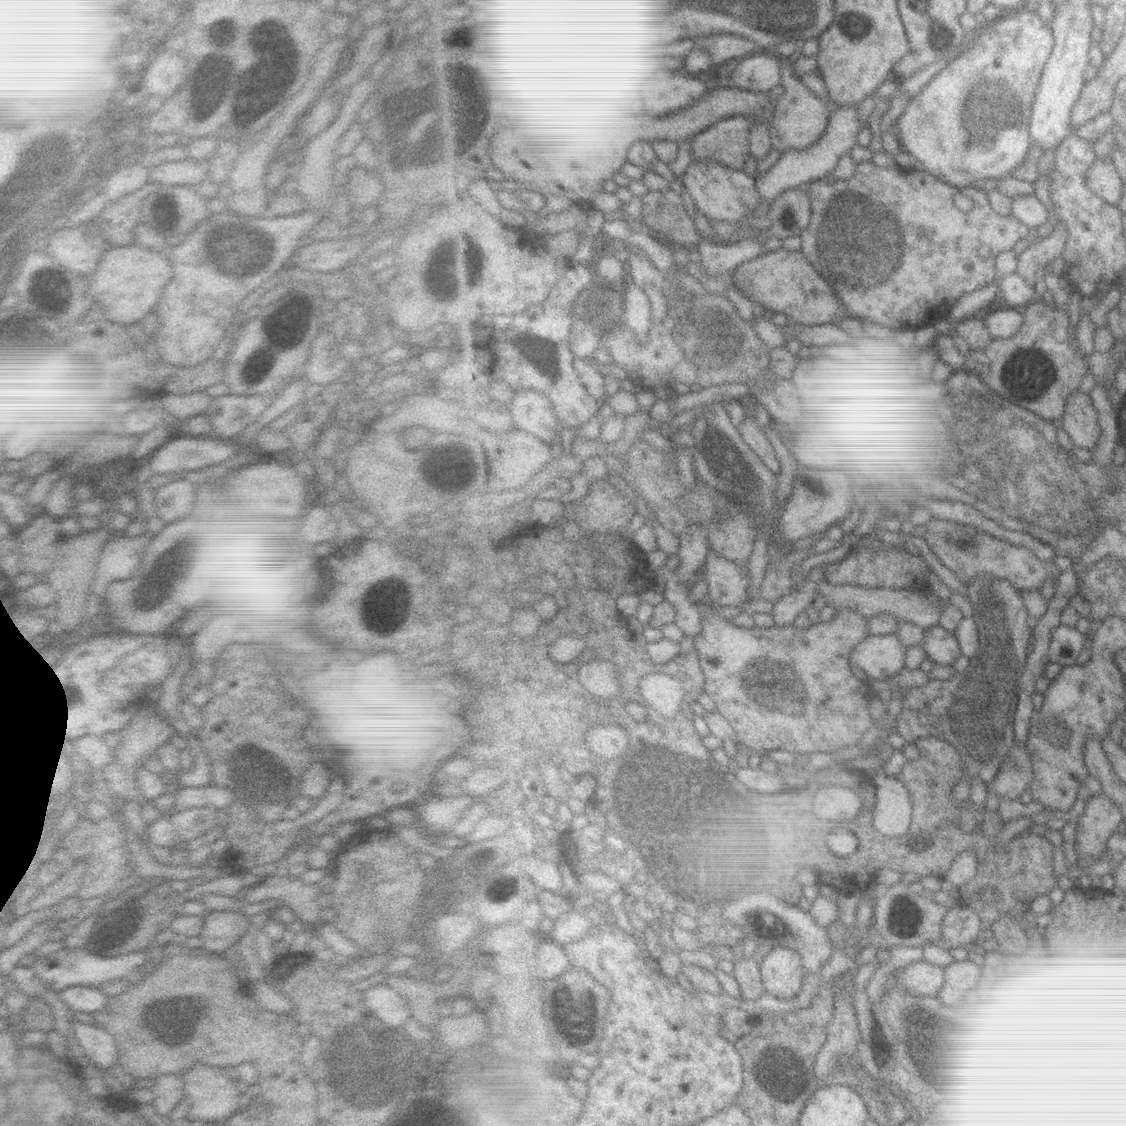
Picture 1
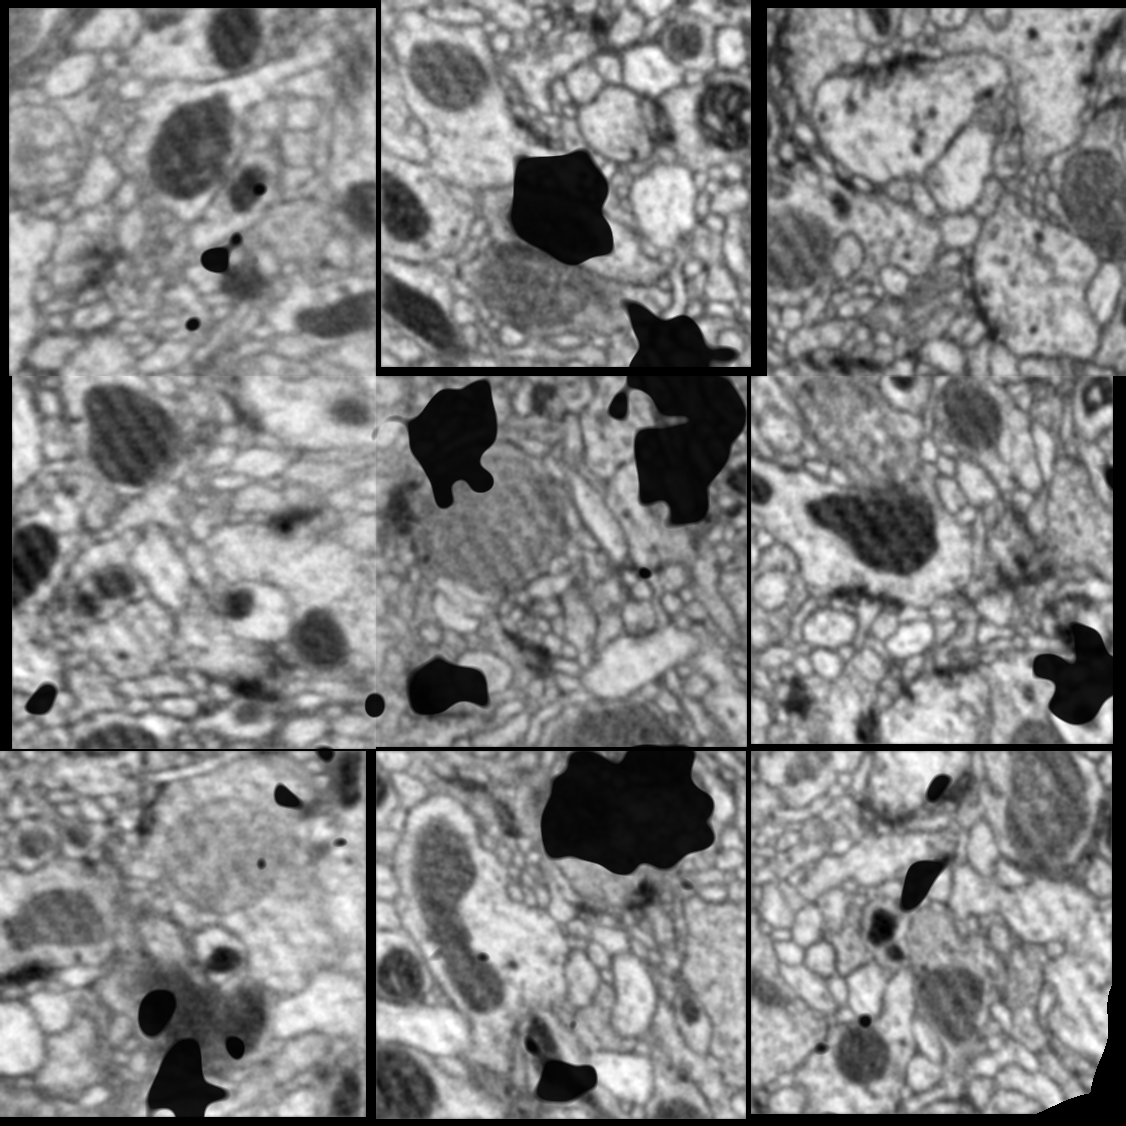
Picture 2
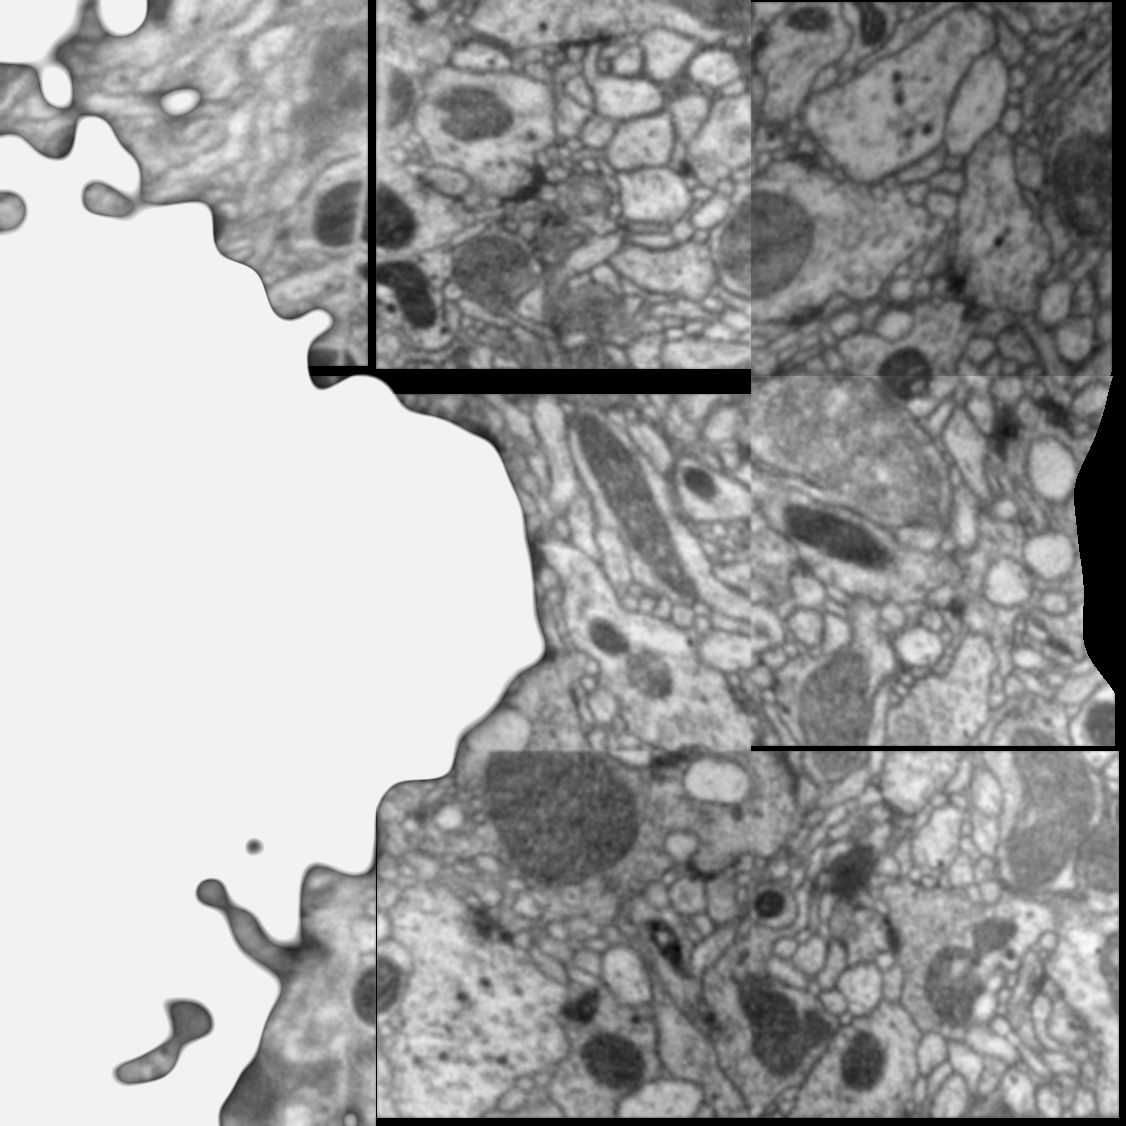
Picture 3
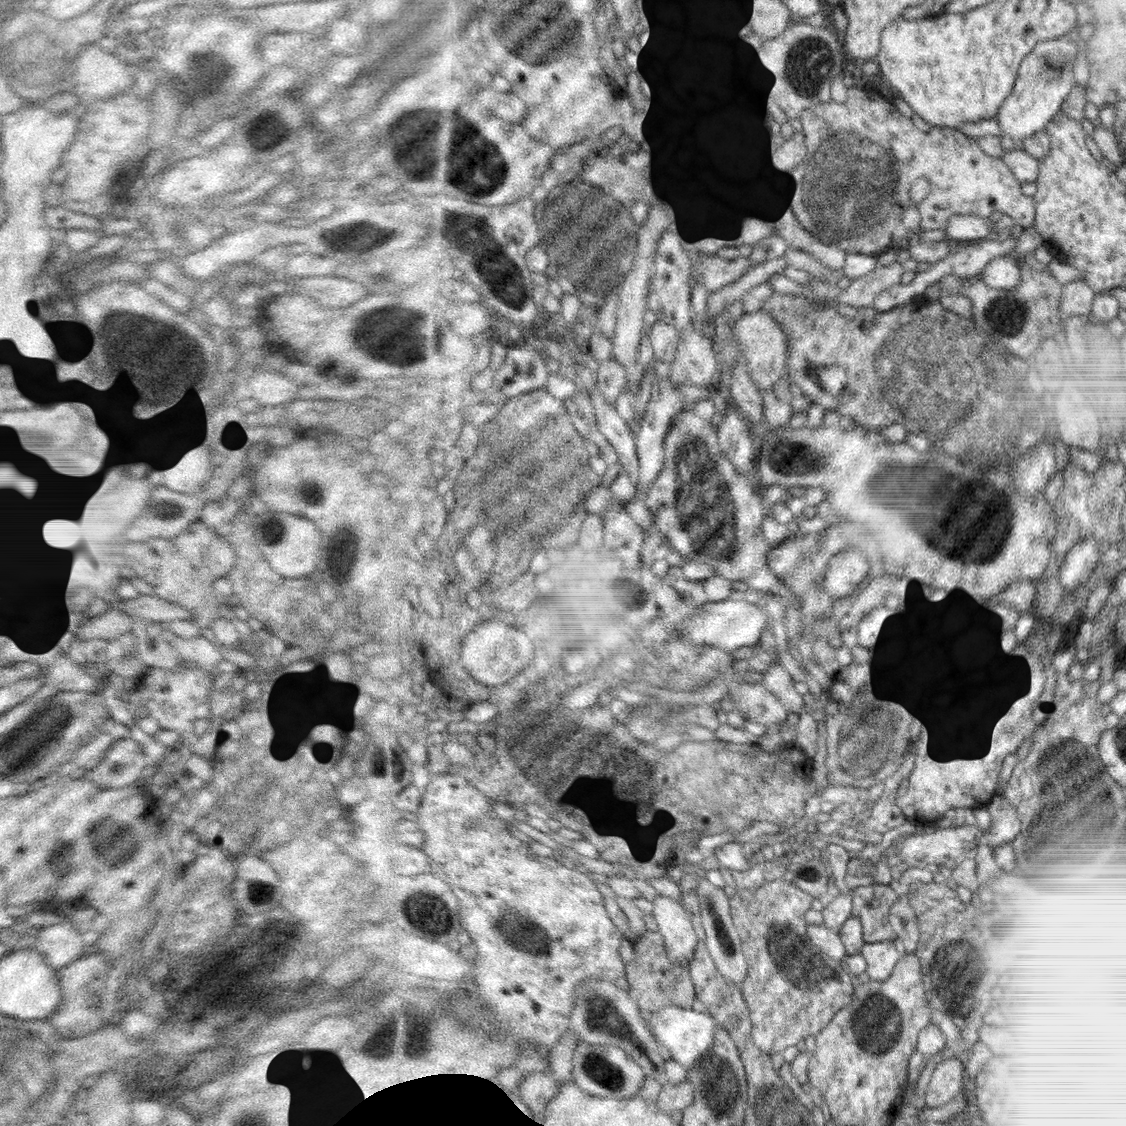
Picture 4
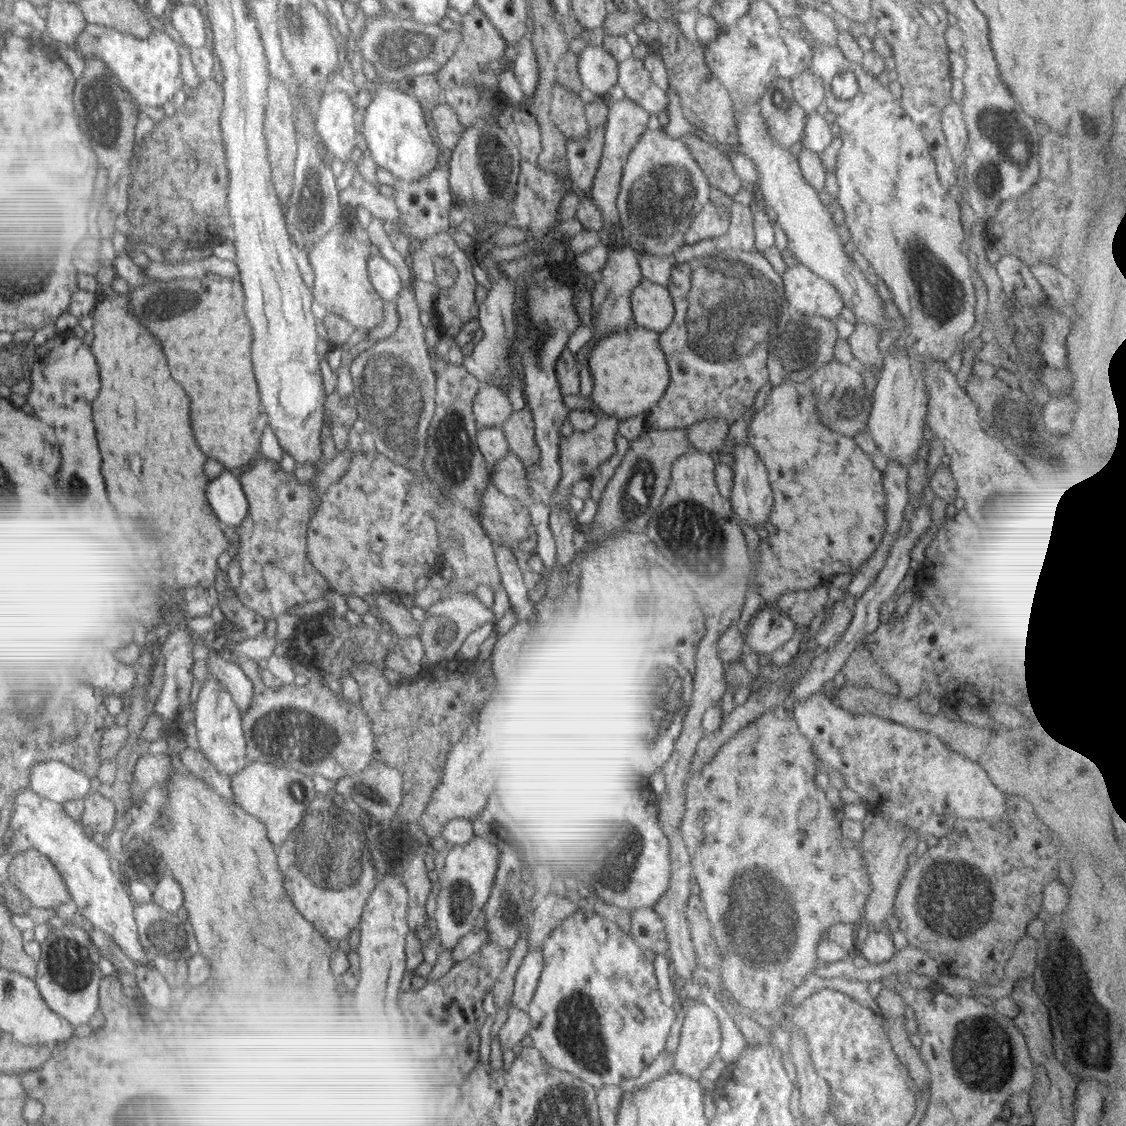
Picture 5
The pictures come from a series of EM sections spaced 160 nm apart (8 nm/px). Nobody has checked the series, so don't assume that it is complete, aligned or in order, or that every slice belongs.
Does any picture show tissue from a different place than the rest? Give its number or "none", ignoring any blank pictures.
5

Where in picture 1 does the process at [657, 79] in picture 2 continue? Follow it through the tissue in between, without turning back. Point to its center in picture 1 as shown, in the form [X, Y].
[670, 91]

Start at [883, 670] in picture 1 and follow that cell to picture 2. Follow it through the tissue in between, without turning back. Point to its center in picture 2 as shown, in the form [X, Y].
[623, 668]

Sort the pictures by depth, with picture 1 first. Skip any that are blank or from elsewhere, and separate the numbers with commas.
1, 3, 4, 2

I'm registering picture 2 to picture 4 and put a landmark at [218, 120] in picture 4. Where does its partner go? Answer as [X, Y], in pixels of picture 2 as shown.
[197, 202]

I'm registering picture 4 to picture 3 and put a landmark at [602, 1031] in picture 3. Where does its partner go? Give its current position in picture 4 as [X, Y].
[652, 961]

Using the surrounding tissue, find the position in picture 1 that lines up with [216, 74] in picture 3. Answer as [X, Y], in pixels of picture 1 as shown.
[295, 126]

